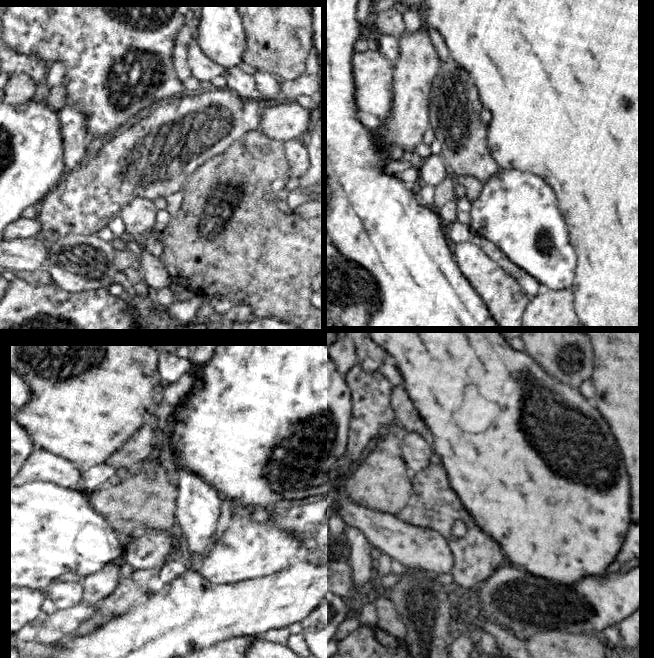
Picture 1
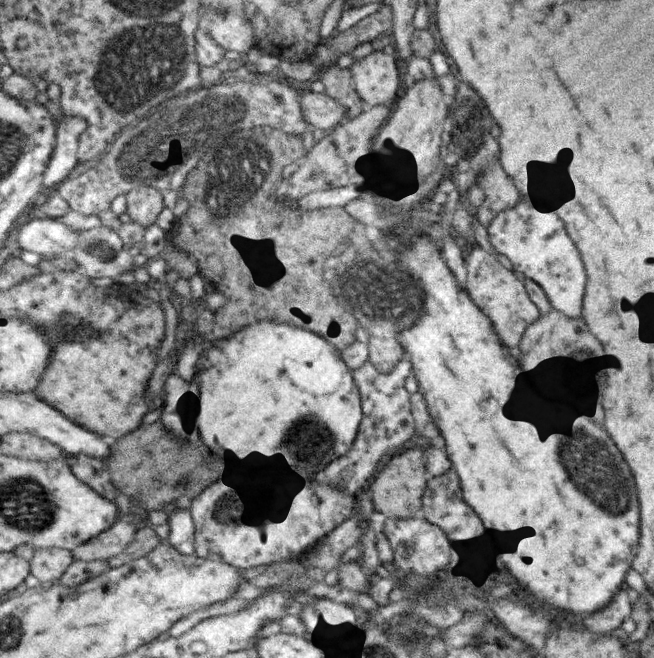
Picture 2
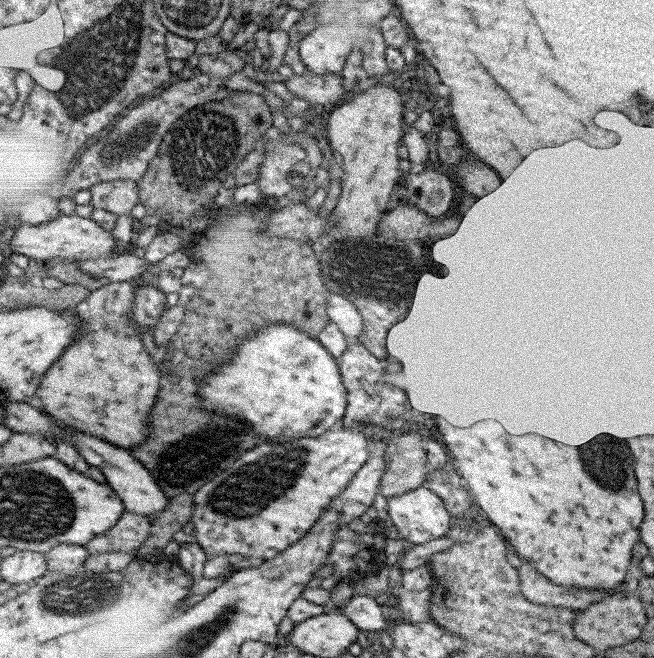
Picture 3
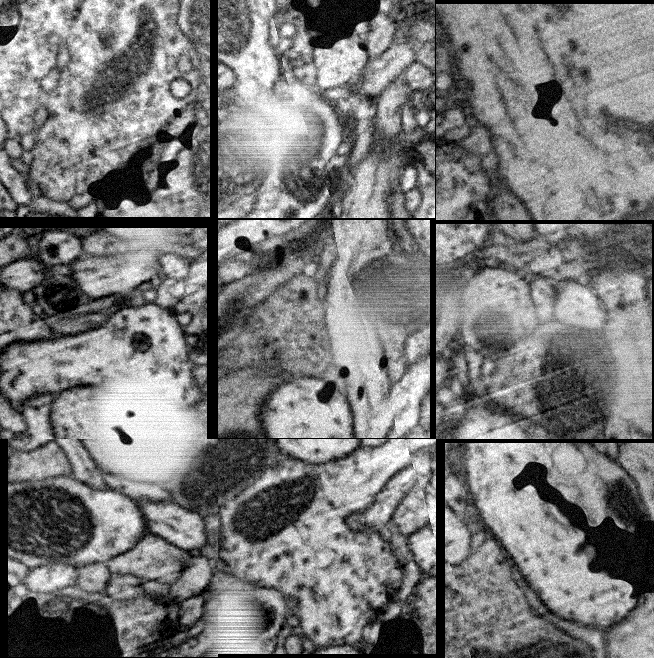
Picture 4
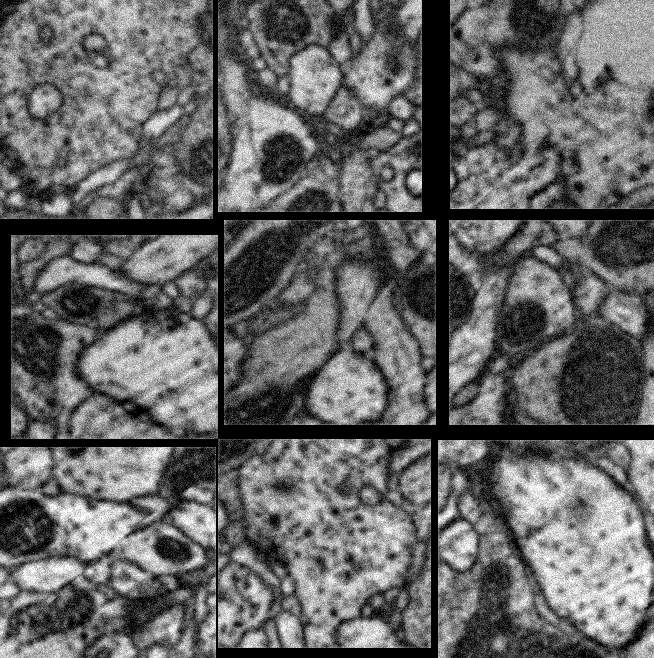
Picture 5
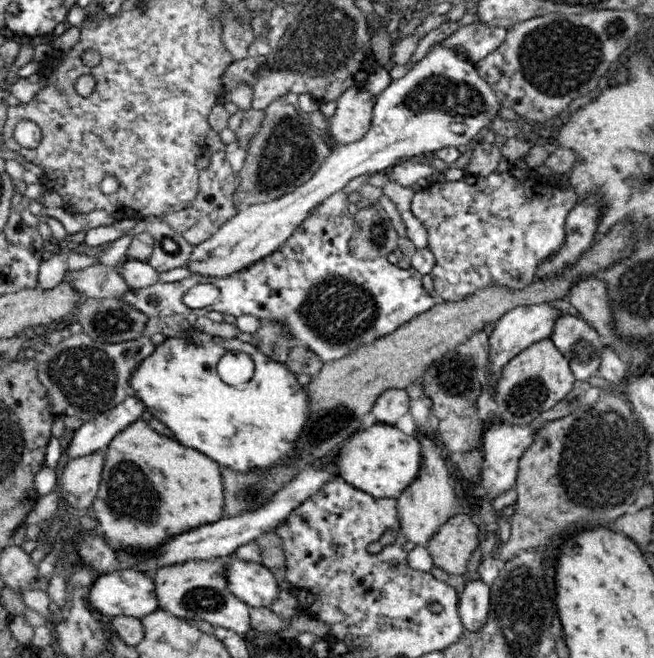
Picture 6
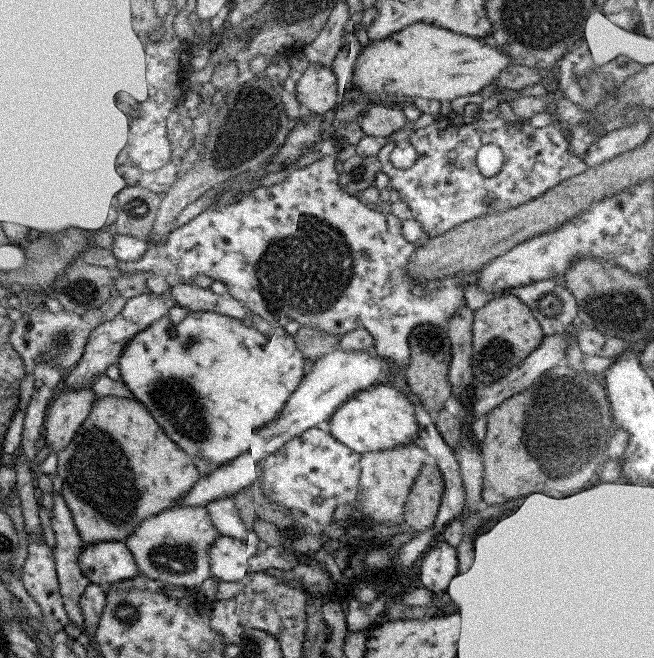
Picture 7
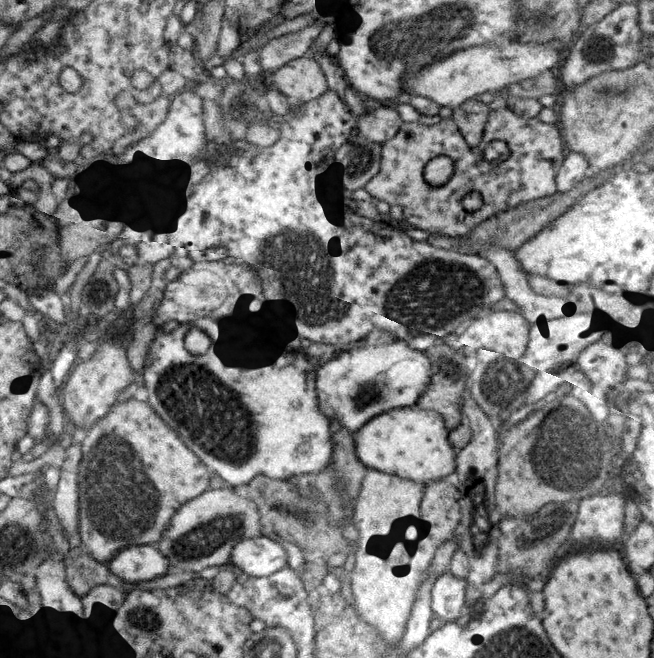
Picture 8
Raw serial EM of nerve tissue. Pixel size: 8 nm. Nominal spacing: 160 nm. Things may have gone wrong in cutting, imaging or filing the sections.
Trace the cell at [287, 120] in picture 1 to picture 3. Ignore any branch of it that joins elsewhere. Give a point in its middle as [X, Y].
[322, 91]

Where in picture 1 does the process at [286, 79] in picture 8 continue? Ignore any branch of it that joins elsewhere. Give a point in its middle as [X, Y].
[373, 75]

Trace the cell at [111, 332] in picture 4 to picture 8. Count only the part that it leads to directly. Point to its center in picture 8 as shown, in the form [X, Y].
[247, 408]

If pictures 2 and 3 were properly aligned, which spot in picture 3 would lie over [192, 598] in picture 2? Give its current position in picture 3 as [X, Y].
[200, 589]

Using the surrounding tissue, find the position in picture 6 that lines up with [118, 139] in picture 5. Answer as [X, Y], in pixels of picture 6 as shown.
[162, 174]

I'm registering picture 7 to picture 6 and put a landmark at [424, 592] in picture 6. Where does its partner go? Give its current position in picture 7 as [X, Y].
[391, 541]

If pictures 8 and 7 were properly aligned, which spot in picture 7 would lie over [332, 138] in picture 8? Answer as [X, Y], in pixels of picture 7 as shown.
[344, 132]

